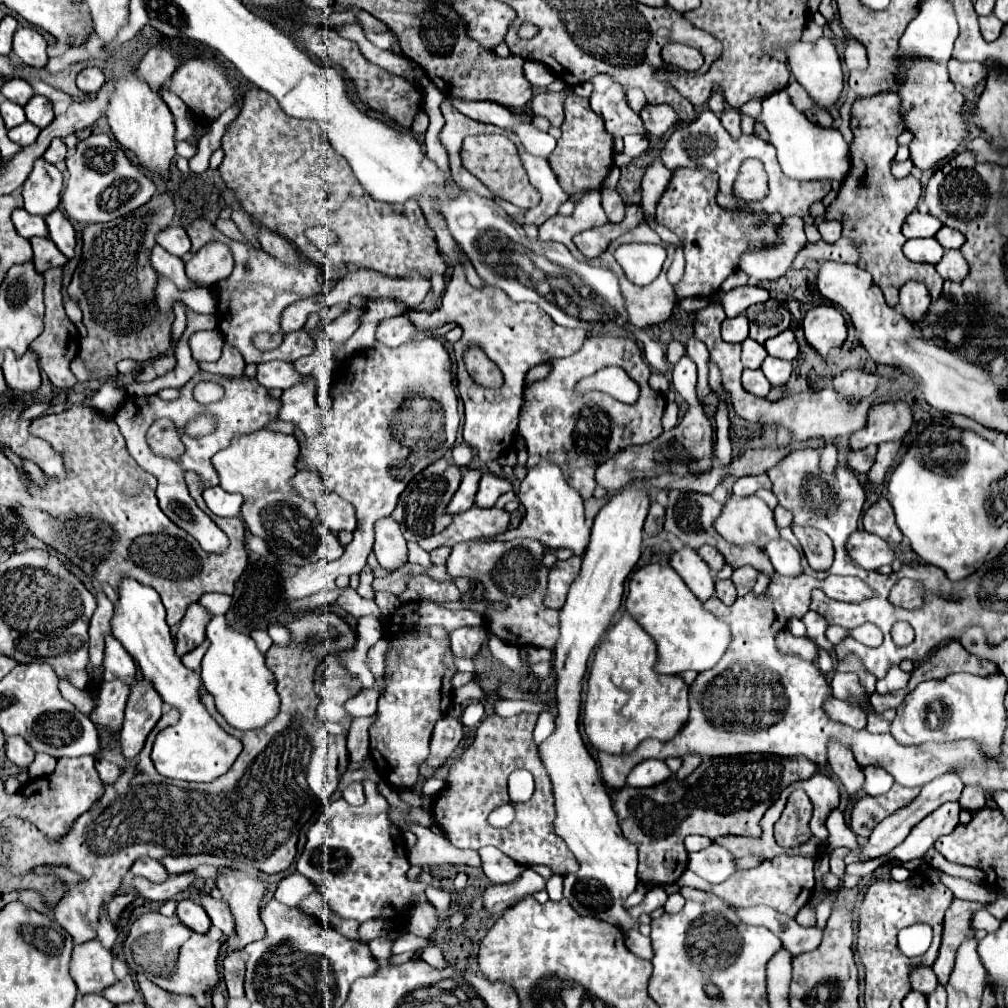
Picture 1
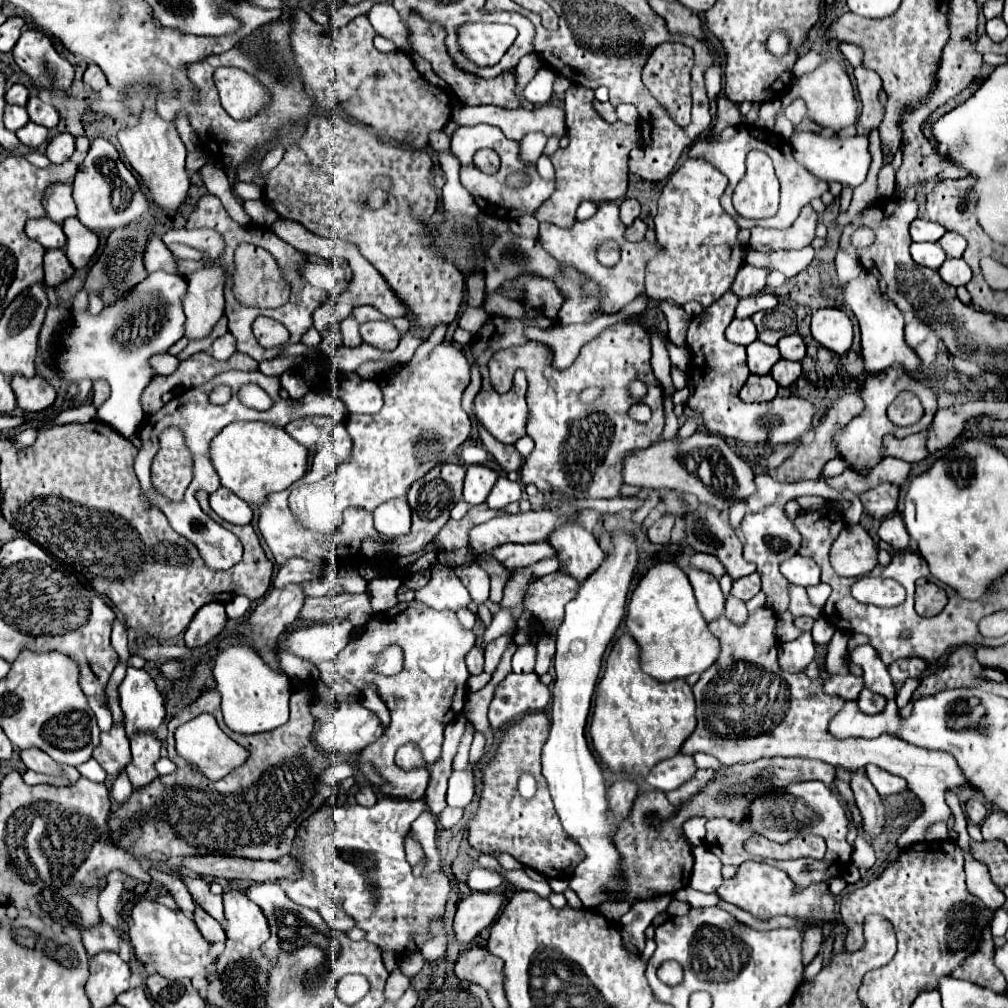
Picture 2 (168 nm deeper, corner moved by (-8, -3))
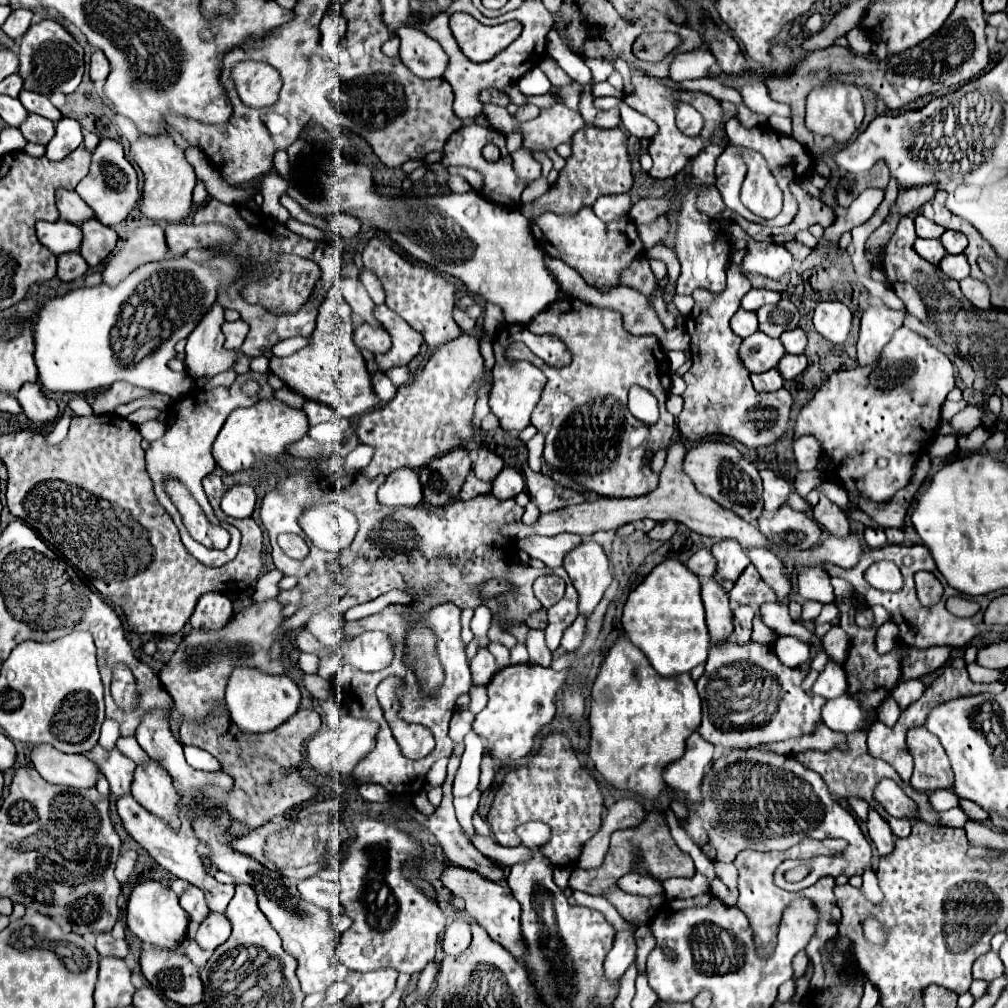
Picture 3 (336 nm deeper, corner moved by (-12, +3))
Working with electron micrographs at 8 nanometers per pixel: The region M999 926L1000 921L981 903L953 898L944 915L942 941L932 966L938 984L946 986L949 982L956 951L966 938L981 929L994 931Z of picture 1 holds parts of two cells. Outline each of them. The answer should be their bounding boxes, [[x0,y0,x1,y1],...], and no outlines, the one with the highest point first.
[[932,898,985,986],[970,907,1000,932]]

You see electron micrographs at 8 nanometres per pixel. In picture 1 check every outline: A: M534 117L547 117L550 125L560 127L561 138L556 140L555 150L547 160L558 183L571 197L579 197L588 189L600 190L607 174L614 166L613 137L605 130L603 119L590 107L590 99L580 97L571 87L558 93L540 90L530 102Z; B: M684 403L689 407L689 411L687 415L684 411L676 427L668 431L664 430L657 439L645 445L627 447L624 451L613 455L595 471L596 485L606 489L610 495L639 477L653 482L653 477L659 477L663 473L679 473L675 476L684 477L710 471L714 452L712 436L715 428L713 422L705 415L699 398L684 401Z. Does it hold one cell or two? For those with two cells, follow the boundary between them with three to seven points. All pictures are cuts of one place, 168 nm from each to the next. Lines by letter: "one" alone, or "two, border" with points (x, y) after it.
A: two, border (572, 91), (564, 99), (563, 120), (560, 126)
B: one

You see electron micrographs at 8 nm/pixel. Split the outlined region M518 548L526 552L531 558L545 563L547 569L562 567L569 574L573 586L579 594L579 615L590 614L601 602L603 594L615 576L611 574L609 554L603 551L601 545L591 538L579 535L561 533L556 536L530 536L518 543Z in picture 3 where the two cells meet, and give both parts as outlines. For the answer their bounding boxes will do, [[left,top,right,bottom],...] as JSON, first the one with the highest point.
[[518,533,582,569],[562,538,615,615]]

